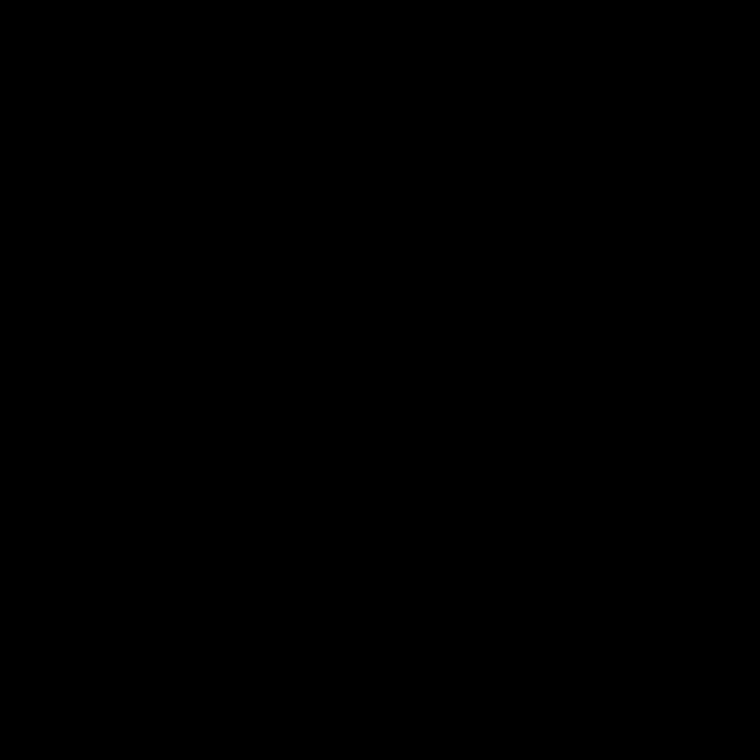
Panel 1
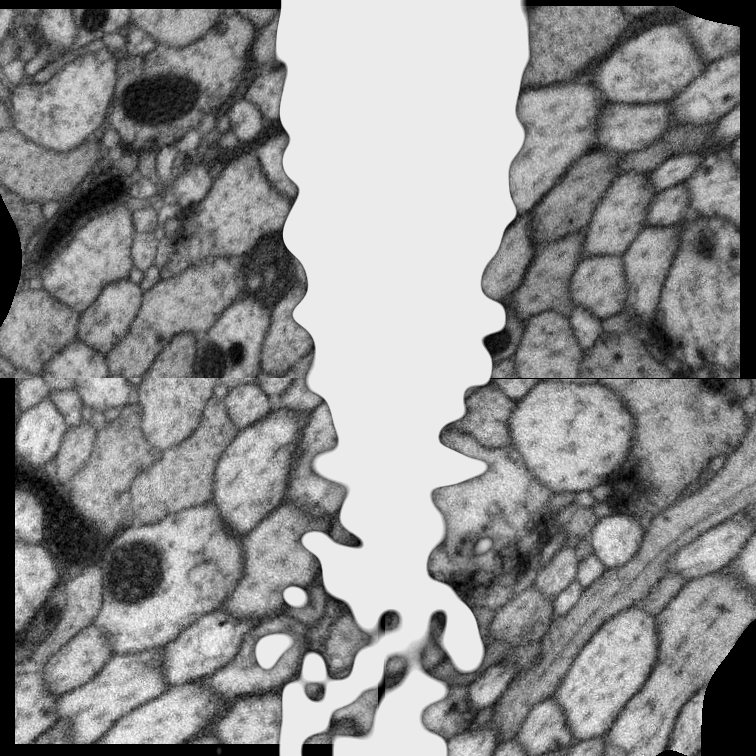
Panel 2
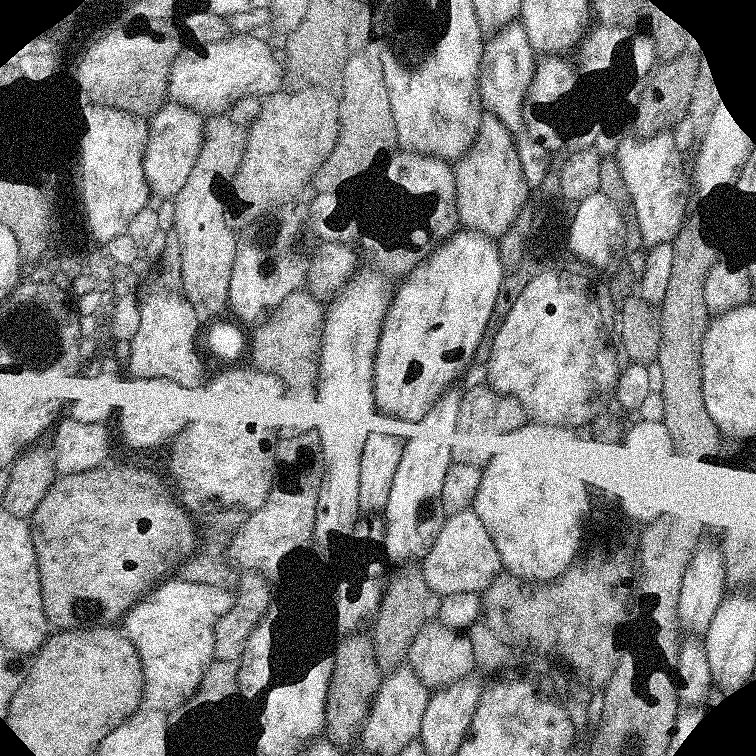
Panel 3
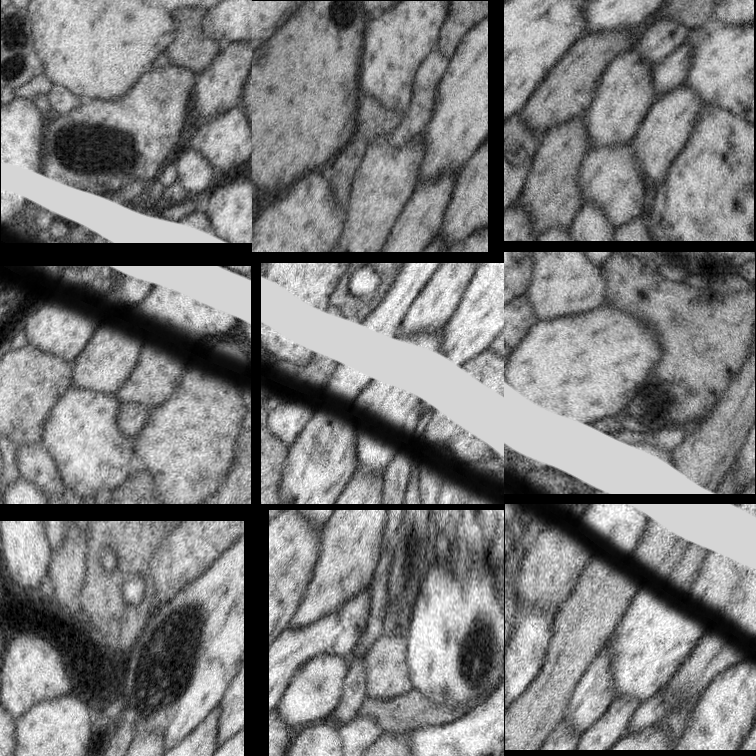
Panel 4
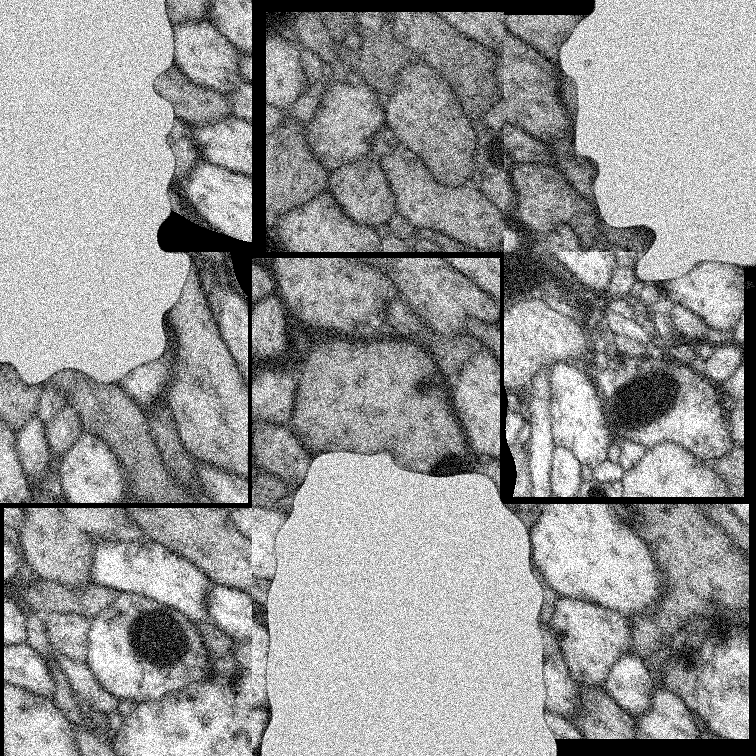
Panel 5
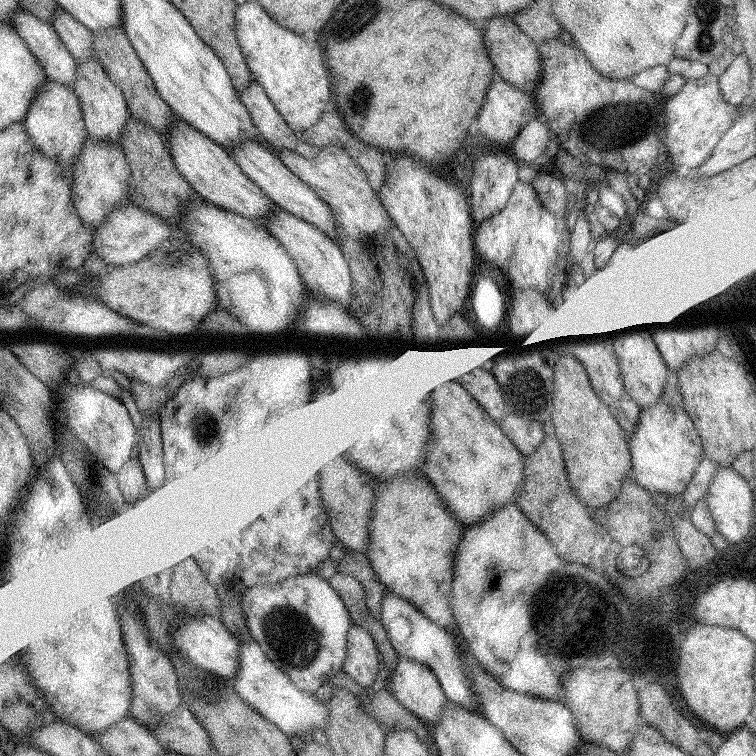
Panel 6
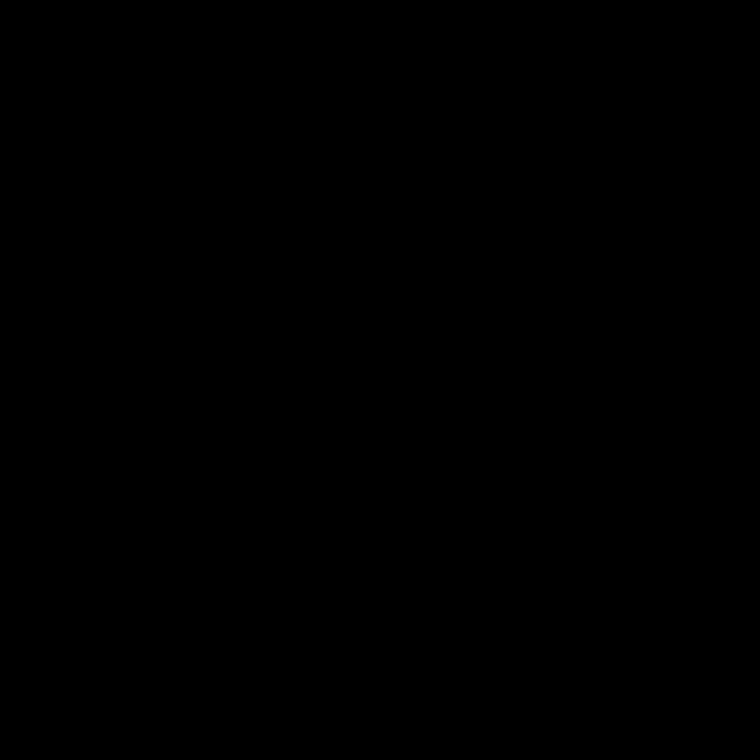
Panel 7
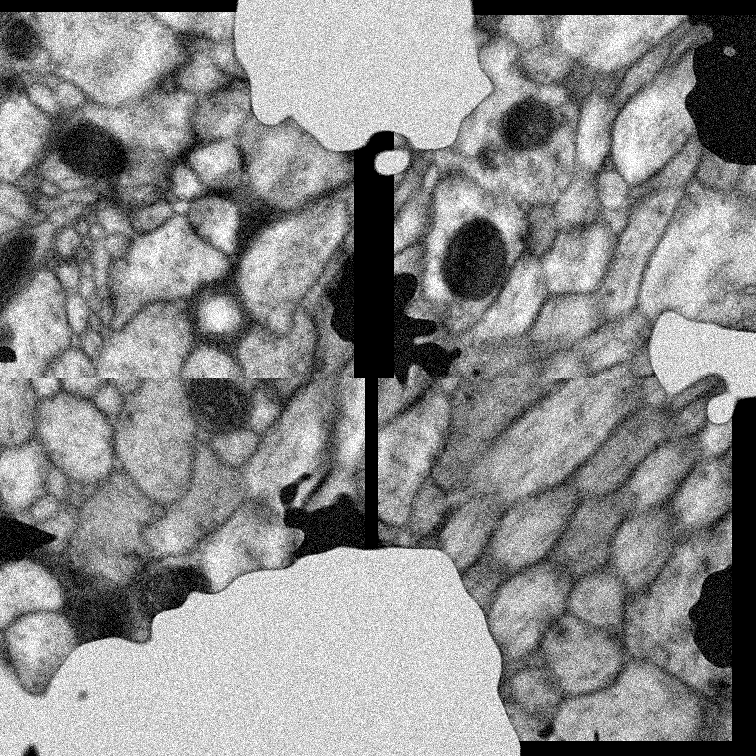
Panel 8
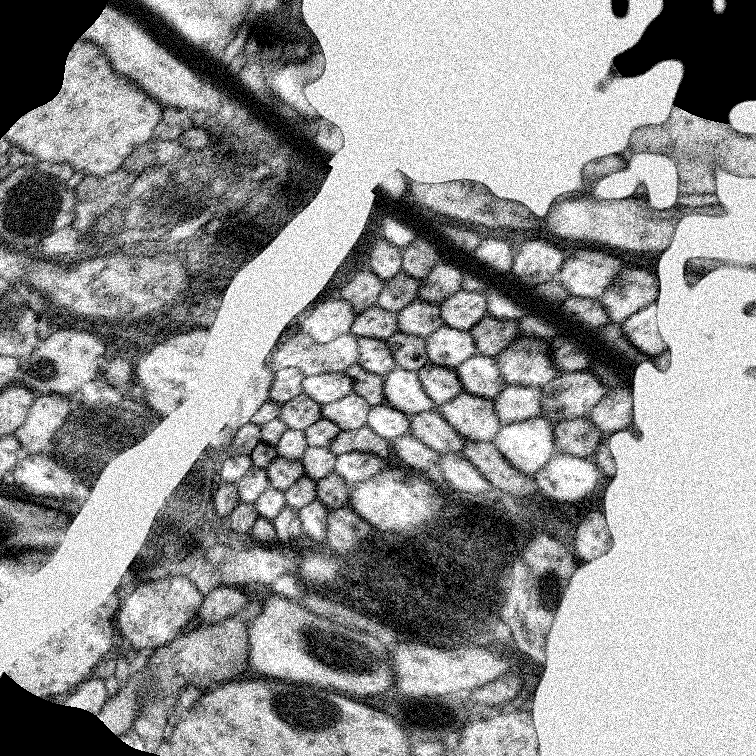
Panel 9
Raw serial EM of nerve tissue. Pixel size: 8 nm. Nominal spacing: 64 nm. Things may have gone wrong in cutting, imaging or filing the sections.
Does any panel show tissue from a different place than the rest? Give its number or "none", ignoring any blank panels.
9

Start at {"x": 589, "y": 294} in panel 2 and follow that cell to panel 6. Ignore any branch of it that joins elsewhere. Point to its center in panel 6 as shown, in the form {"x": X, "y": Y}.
{"x": 100, "y": 173}

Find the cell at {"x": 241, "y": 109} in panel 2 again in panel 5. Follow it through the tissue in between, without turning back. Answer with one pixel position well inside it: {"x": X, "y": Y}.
{"x": 718, "y": 366}

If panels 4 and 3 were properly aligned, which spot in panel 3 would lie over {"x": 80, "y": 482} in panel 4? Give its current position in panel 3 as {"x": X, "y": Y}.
{"x": 258, "y": 48}

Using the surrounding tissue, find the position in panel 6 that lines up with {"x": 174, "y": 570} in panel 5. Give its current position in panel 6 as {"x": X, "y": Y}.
{"x": 274, "y": 701}

